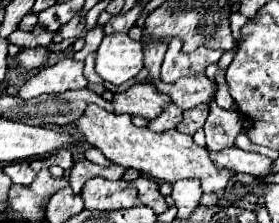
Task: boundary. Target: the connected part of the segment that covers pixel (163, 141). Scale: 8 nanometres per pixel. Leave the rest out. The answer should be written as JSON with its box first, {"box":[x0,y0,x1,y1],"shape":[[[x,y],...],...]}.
{"box":[75,104,235,194],"shape":[[[91,104],[75,126],[83,132],[87,142],[99,148],[105,154],[105,158],[109,158],[113,164],[119,164],[123,168],[135,168],[157,182],[165,180],[173,184],[177,180],[197,178],[201,182],[203,192],[211,194],[217,190],[225,190],[229,180],[235,176],[235,172],[231,170],[219,170],[209,158],[209,150],[197,146],[189,134],[181,134],[179,130],[157,134],[147,128],[137,128],[133,126],[129,114],[113,114]]]}

